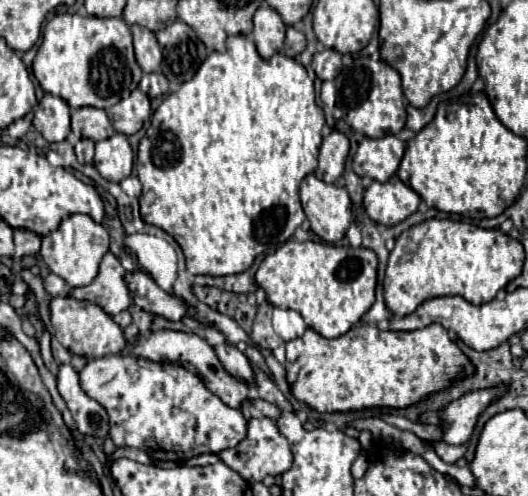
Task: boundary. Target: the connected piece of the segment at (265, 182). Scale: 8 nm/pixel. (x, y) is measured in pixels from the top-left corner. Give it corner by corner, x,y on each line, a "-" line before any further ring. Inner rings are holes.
229,36
227,52
209,54
207,60
201,64
201,68
197,70
197,74
189,82
185,82
177,92
169,94
153,114
151,128
147,130
149,140
141,140
139,154
137,154
137,178
143,184
143,192
139,196
141,218
147,224
159,226
161,230
165,230
177,240
177,244
185,254
189,274
227,276
227,274
239,274
247,270
253,264
257,254
287,242
293,236
293,232
299,228
299,224
305,220
305,214
299,202
299,184
307,174
311,174
317,168
317,150
321,146
323,126
325,126
325,116
323,116
323,110
315,104
313,80
307,76
307,70
303,68
303,64
297,64
293,58
285,56
283,52
277,52
271,60
263,60
257,54
255,44
249,36

